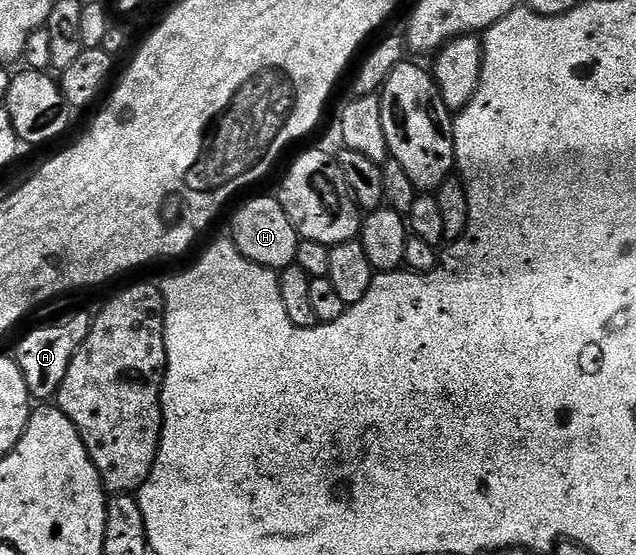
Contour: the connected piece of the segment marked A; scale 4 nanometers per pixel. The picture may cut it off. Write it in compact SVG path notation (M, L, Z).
M88 312L74 313L55 325L42 325L34 329L18 345L16 360L24 375L24 383L28 387L31 398L38 403L50 403L57 398L60 387L64 383L64 375L68 375L68 367L76 355L76 351L88 339L88 331L92 317Z

